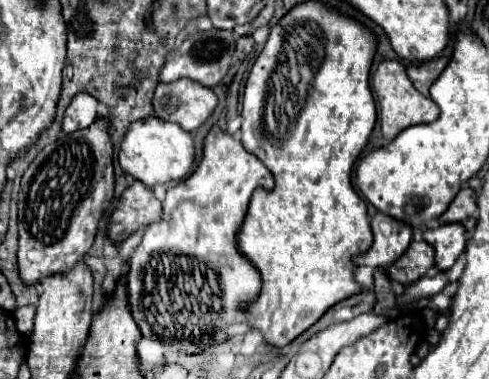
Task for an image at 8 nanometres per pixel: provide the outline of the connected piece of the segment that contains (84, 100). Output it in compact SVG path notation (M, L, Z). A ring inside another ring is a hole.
M78 93L64 113L62 131L74 133L78 129L86 129L90 127L90 123L96 121L96 117L98 117L98 101L88 93Z

